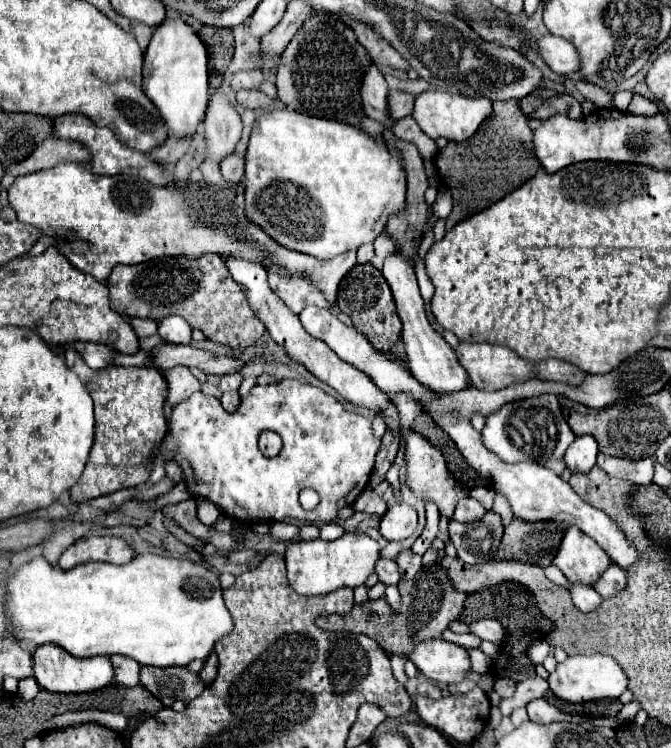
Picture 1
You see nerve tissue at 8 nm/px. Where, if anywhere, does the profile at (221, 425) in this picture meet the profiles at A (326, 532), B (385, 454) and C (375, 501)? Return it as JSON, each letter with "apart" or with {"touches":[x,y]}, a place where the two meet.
{"A":{"touches":[329,522]},"B":{"touches":[375,458]},"C":{"touches":[359,495]}}

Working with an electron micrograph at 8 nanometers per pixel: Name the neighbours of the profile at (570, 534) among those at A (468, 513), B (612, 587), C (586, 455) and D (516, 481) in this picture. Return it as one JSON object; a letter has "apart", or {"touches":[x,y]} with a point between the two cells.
{"A":"apart","B":{"touches":[600,574]},"C":"apart","D":{"touches":[593,539]}}

